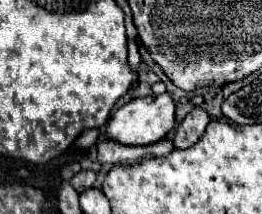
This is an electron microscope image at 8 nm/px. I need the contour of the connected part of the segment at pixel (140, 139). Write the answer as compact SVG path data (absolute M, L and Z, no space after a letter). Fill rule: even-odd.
M168 92L160 94L160 96L144 96L144 98L134 98L128 104L124 104L122 108L118 108L114 112L114 118L110 118L106 132L108 138L120 142L120 144L128 144L128 146L150 146L156 144L164 138L168 138L168 134L174 130L174 122L176 122L176 102L172 100L172 96Z

